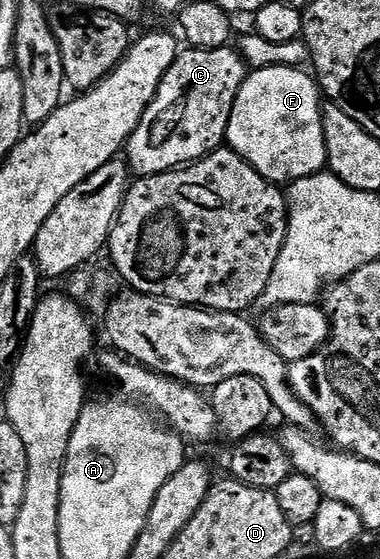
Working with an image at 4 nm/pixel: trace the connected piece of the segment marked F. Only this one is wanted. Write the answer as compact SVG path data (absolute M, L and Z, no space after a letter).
M299 67L250 70L235 97L225 143L269 183L288 185L303 177L322 174L327 167L322 106L321 88L308 70Z

